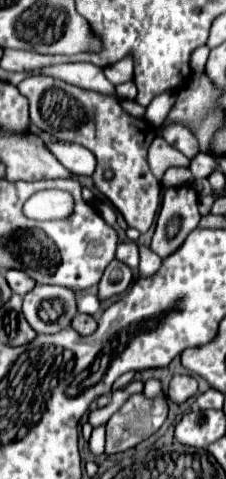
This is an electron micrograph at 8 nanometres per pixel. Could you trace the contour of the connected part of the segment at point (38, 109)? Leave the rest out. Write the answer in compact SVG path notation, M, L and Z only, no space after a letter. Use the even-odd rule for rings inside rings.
M29 76L17 88L29 100L29 116L37 128L53 134L57 140L81 144L95 154L95 186L115 204L131 228L147 232L157 214L163 190L147 164L147 148L155 138L155 128L149 122L145 128L145 122L127 114L113 96L85 90L53 76ZM107 170L113 170L113 178L109 180L105 178Z

